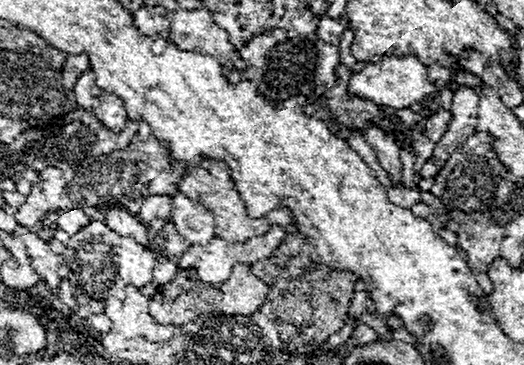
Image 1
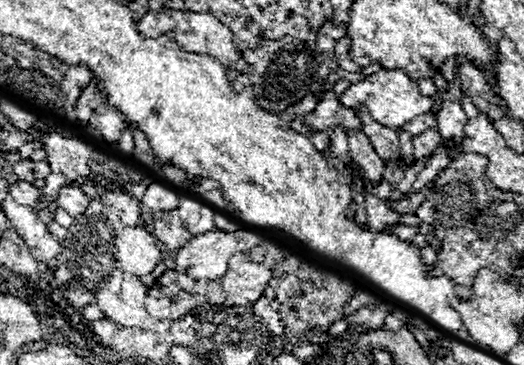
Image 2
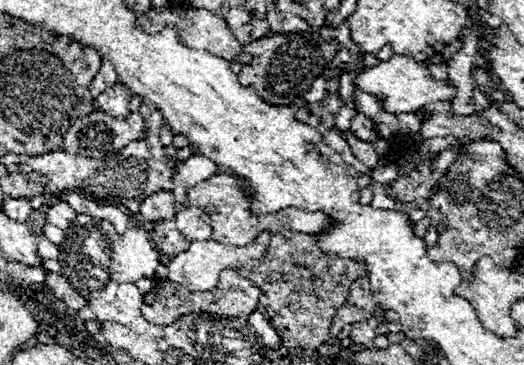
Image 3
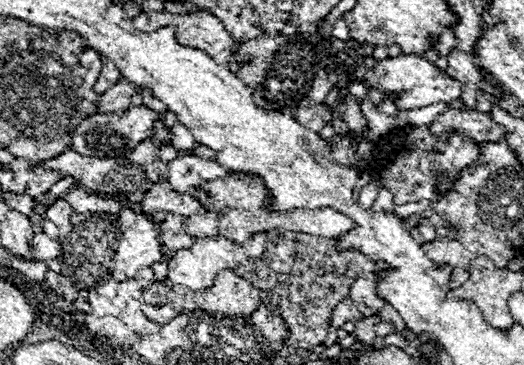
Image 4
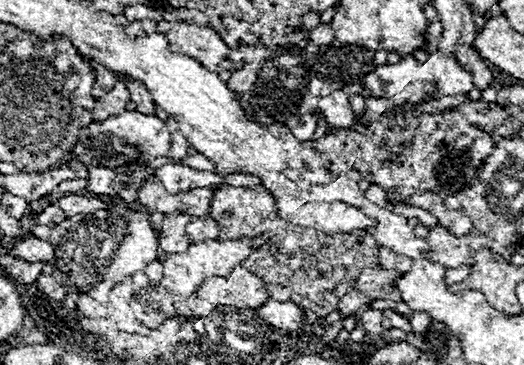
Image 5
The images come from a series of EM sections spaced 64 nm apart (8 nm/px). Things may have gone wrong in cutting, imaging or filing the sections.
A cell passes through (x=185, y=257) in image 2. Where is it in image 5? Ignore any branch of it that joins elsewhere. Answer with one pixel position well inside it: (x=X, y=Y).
(x=183, y=273)

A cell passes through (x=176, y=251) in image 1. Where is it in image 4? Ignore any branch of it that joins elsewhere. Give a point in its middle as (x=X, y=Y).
(x=174, y=237)

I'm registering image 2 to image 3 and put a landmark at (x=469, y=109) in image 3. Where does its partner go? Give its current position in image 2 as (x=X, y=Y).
(x=462, y=123)

